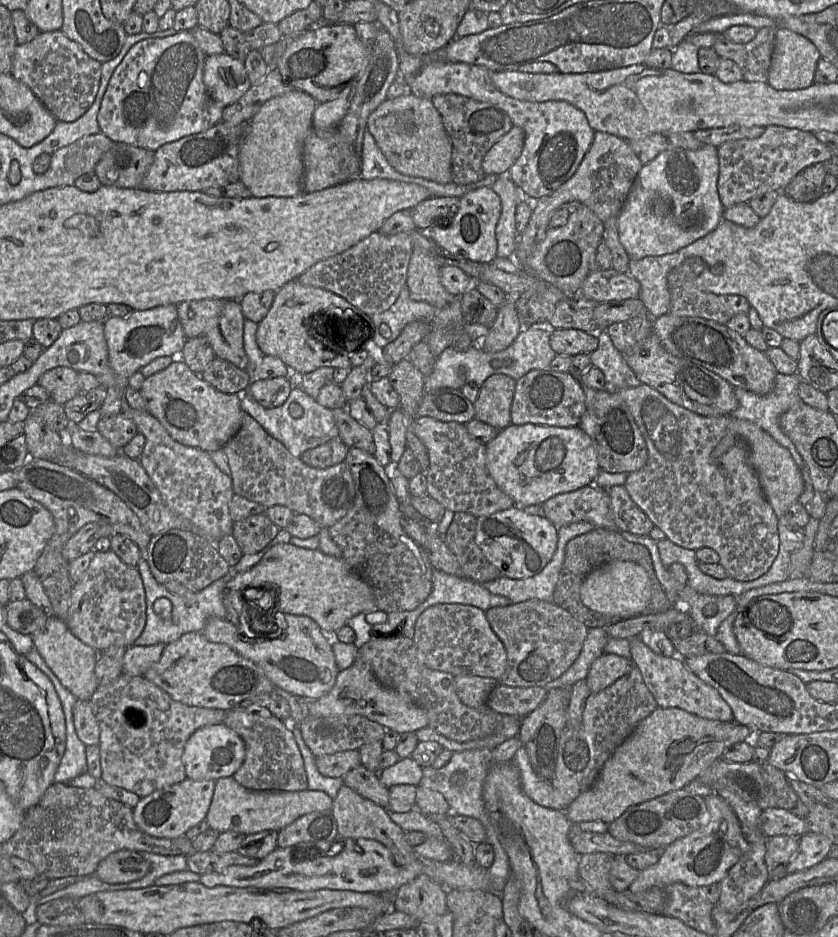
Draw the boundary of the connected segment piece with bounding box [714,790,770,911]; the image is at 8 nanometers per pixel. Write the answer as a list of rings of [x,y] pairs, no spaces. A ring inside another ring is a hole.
[[[720,790],[714,793],[725,800],[733,809],[739,820],[743,835],[748,842],[748,850],[718,883],[720,897],[716,905],[726,911],[736,911],[756,896],[770,879],[770,867],[765,861],[767,838],[760,830],[762,810],[754,803],[745,801],[730,791]]]

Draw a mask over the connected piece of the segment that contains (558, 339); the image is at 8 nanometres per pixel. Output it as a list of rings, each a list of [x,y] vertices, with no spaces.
[[[554,329],[550,333],[551,348],[559,355],[575,356],[579,353],[592,353],[598,347],[598,332],[578,329]]]

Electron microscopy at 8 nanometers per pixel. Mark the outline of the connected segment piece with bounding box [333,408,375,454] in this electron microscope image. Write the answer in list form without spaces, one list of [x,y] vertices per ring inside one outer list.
[[[346,408],[333,409],[333,416],[339,430],[339,437],[349,447],[374,454],[375,445],[371,430],[350,416]]]

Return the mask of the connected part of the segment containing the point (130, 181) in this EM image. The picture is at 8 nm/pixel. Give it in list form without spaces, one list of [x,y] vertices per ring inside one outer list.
[[[116,142],[98,161],[94,173],[102,185],[138,188],[153,161],[153,150]]]

